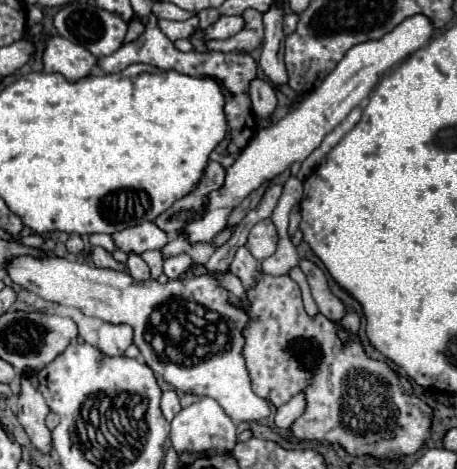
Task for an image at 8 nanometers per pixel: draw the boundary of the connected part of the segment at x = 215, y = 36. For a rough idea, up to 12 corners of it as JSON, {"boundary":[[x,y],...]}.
{"boundary":[[220,16],[204,38],[224,40],[244,28],[242,16]]}

